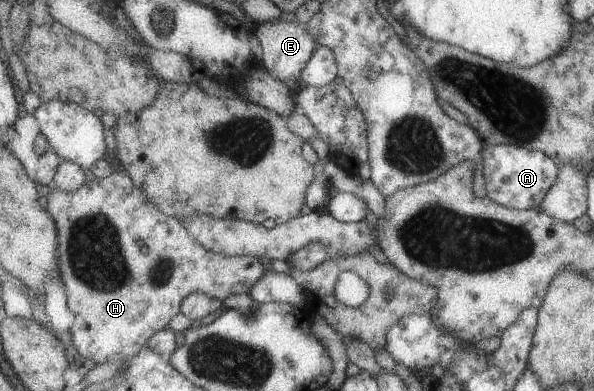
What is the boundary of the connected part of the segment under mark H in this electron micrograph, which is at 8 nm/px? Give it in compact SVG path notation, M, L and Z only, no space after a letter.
M126 170L113 172L111 176L105 178L94 177L91 182L87 182L75 192L62 191L59 188L51 188L47 192L46 209L58 226L58 240L60 241L58 244L58 259L61 263L61 280L64 283L66 294L69 294L67 296L67 306L77 316L77 320L73 324L73 340L75 340L77 350L85 358L91 358L95 362L117 362L117 360L123 361L135 356L143 347L148 346L148 342L155 333L168 328L171 318L175 318L179 312L182 312L183 301L191 293L205 293L216 299L224 299L231 294L249 294L251 286L265 274L265 271L268 271L269 267L261 264L259 257L251 255L227 256L207 250L202 244L198 244L183 222L173 216L165 215L148 201L145 202L142 188L134 182L134 178Z

